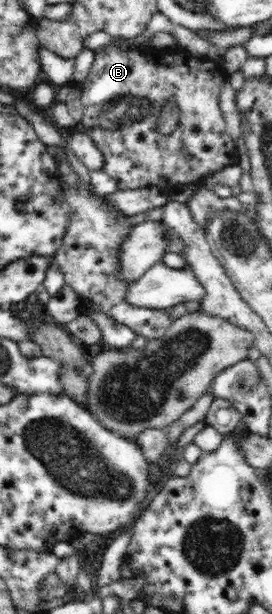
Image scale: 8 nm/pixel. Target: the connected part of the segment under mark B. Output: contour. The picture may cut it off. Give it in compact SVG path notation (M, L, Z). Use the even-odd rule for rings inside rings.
M106 45L102 47L102 50L98 49L95 52L94 62L89 70L87 77L79 84L81 89L81 103L83 104L83 117L77 125L78 129L88 133L91 139L96 143L96 146L102 155L104 155L104 166L102 170L106 171L106 174L112 177L112 181L116 181L118 190L139 189L140 187L157 187L162 192L170 193L177 192L185 185L196 184L200 182L202 176L206 176L208 172L219 171L221 168L232 164L232 160L236 158L236 142L230 137L226 128L226 119L222 114L222 107L220 106L220 86L224 84L224 80L228 76L227 72L219 65L219 62L209 60L206 62L200 62L200 60L194 60L187 54L184 49L168 48L163 51L157 52L154 50L119 50L118 45ZM166 100L173 100L175 106L177 106L177 125L175 129L169 134L164 135L156 129L158 124L158 116L162 112L162 106Z

